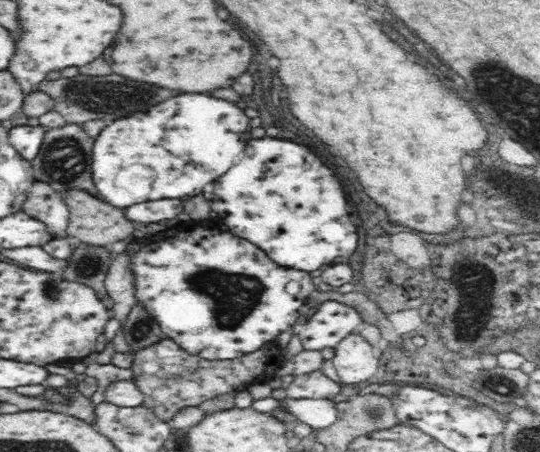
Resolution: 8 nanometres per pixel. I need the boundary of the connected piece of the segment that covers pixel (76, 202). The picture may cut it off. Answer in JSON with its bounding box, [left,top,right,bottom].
[62,191,134,247]

